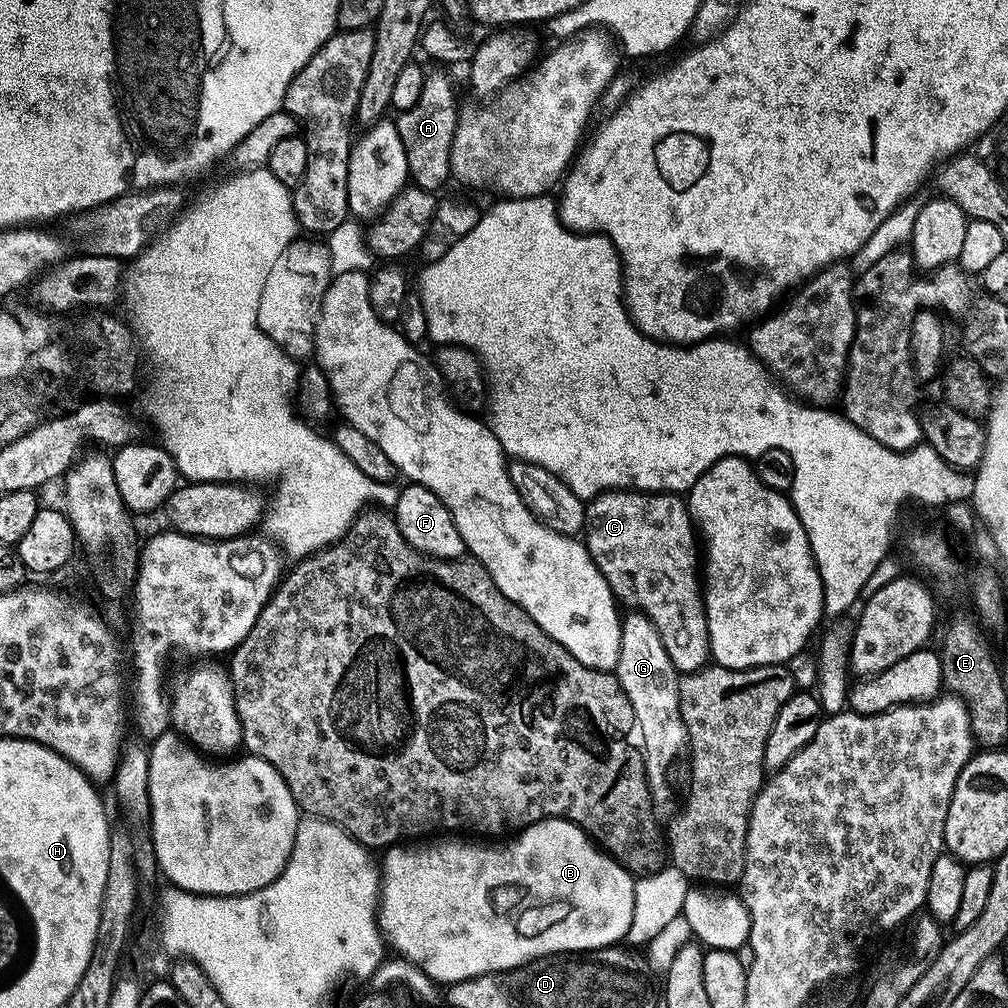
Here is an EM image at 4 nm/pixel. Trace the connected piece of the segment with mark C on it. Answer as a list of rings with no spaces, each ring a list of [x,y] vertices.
[[[613,490],[610,492],[601,492],[599,496],[590,501],[584,514],[584,531],[582,533],[582,543],[587,548],[590,558],[594,562],[594,566],[598,566],[598,570],[602,574],[602,578],[606,578],[606,582],[610,586],[612,595],[616,597],[621,605],[626,605],[629,609],[639,610],[648,616],[653,626],[657,628],[658,634],[662,638],[662,644],[666,648],[670,661],[680,674],[686,672],[697,672],[699,668],[705,667],[709,663],[710,653],[708,651],[708,627],[706,626],[706,614],[704,613],[704,598],[702,595],[702,580],[696,577],[696,567],[701,567],[702,560],[696,557],[696,540],[698,544],[698,536],[694,531],[692,516],[688,512],[687,503],[679,495],[671,492],[637,492],[635,490]]]

